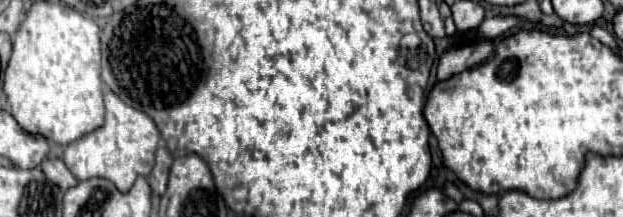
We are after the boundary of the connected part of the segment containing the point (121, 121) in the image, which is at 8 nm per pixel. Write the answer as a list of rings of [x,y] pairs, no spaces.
[[[105,89],[103,97],[107,109],[105,123],[97,131],[91,131],[89,135],[83,135],[81,139],[69,143],[63,151],[63,161],[79,181],[85,181],[89,177],[105,177],[125,193],[131,189],[139,175],[151,173],[155,165],[155,149],[161,135],[149,115],[129,107],[117,95],[113,95],[113,91]]]

